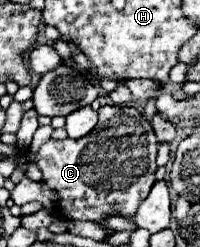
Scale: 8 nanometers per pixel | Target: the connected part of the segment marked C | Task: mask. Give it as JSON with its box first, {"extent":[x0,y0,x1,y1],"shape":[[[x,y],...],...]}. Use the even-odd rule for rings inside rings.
{"extent":[28,105,156,221],"shape":[[[104,105],[98,109],[96,127],[82,139],[64,139],[64,141],[46,141],[36,155],[28,155],[30,161],[36,161],[44,183],[58,193],[58,207],[62,217],[66,219],[82,219],[82,221],[102,221],[108,215],[124,215],[132,217],[136,205],[146,199],[150,187],[154,185],[156,171],[156,135],[148,119],[142,113],[128,115],[126,109]]]}

